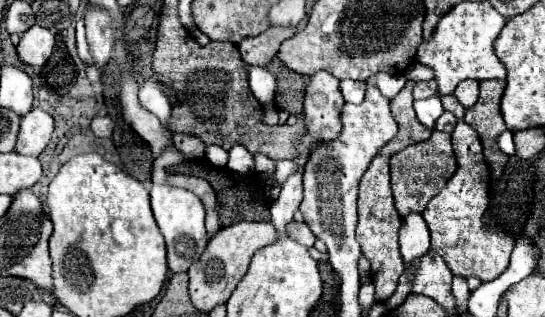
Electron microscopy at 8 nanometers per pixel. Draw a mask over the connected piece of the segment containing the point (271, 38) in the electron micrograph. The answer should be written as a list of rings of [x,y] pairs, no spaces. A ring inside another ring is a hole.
[[[270,27],[258,37],[246,37],[238,43],[238,51],[248,65],[258,65],[266,67],[278,53],[280,45],[292,37],[296,29],[286,29],[286,27]]]

